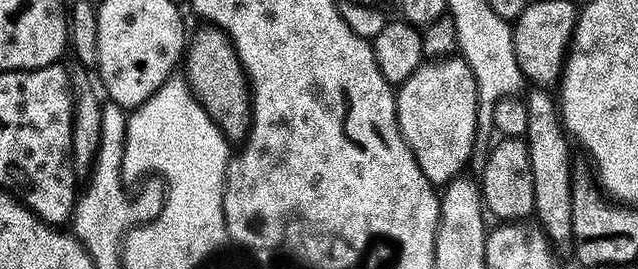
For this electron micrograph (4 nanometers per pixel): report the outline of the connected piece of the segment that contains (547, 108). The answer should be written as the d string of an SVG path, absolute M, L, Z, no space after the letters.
M533 86L524 93L527 110L527 130L524 141L528 146L531 163L531 178L534 183L534 217L538 227L552 245L568 245L572 241L571 206L573 205L572 173L569 158L571 144L561 125L558 101L548 87Z

